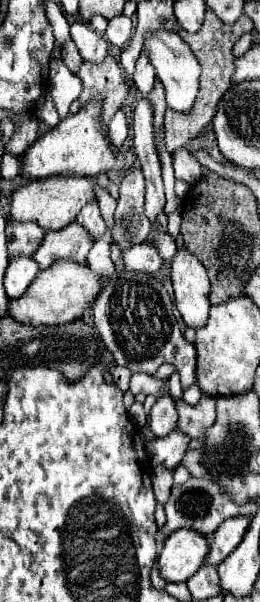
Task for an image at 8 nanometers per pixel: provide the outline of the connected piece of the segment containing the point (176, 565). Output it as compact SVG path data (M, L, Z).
M191 529L169 535L157 555L157 567L167 583L187 581L205 561L209 553L207 539Z

